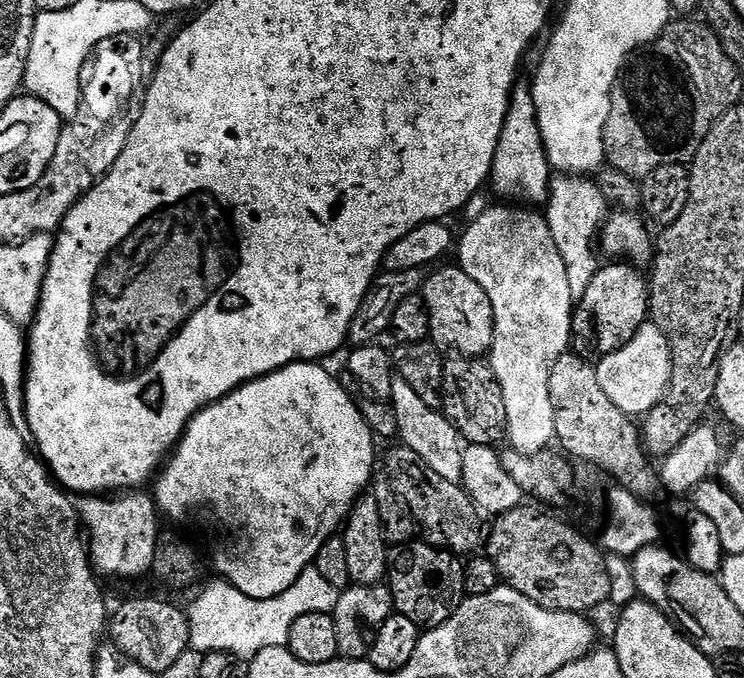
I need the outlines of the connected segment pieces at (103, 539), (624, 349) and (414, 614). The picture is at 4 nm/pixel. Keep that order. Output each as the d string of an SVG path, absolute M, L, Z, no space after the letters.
M132 490L127 494L113 495L111 498L104 494L88 494L81 499L84 501L78 504L78 516L86 529L86 536L90 541L90 556L97 573L105 572L106 575L117 576L120 580L136 580L139 576L152 572L152 563L156 561L158 551L156 539L160 536L160 524L156 521L156 501L146 493L144 490Z
M646 322L614 354L606 354L595 365L598 386L606 393L606 398L618 406L627 416L640 418L654 406L658 406L668 393L668 383L672 377L672 347L668 345L668 335L654 323Z
M412 542L390 566L390 589L395 611L410 618L414 626L422 630L437 628L445 624L465 599L465 561L455 551L437 548L427 542Z

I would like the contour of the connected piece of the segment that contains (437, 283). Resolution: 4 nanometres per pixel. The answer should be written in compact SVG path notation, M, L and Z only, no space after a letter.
M458 266L442 268L427 277L422 295L431 314L429 339L440 352L482 358L491 351L496 332L493 307L478 282Z

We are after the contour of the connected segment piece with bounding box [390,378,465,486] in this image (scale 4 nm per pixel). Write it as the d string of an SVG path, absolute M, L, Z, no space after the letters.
M396 378L393 382L390 399L392 409L398 418L399 439L403 447L409 448L425 468L431 470L433 476L442 478L447 484L459 485L463 478L462 462L465 445L455 426L445 417L443 411L426 406L422 398L410 386L410 382Z

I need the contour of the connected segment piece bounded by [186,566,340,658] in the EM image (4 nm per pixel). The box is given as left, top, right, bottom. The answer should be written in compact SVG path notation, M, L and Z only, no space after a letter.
M313 566L305 570L282 595L269 600L255 600L223 578L196 596L192 605L187 605L190 626L190 648L194 652L228 652L232 656L251 658L267 648L282 648L290 638L290 626L302 618L302 614L332 614L340 592L322 578Z

